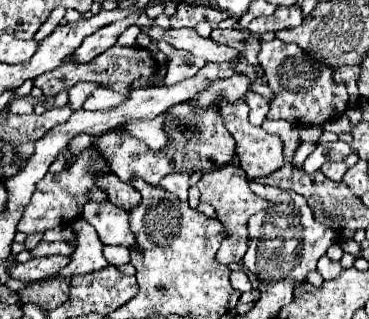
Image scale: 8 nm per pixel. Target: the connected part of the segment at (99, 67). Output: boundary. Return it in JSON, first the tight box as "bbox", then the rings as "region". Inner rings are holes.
{"bbox":[33,45,157,97],"region":[[[113,45],[111,49],[107,49],[105,53],[101,53],[99,57],[95,57],[93,61],[89,63],[75,63],[73,61],[73,55],[69,55],[57,69],[53,71],[47,71],[39,77],[33,79],[35,87],[39,87],[47,97],[55,97],[59,91],[63,91],[63,85],[65,87],[71,87],[79,81],[95,81],[95,83],[101,83],[105,87],[111,87],[119,93],[127,93],[129,91],[129,85],[139,79],[139,77],[149,77],[153,75],[153,71],[157,69],[157,63],[153,59],[153,55],[141,47],[123,47],[123,45]]]}

